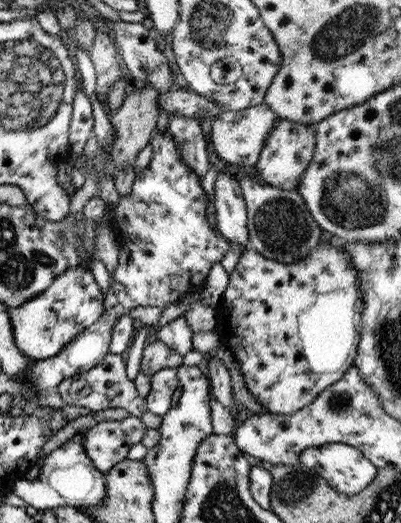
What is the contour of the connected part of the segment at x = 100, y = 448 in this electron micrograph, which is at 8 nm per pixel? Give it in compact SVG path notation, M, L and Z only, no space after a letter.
M131 415L120 421L100 421L84 430L82 447L94 469L104 475L127 458L128 449L140 443L146 429L138 417Z

